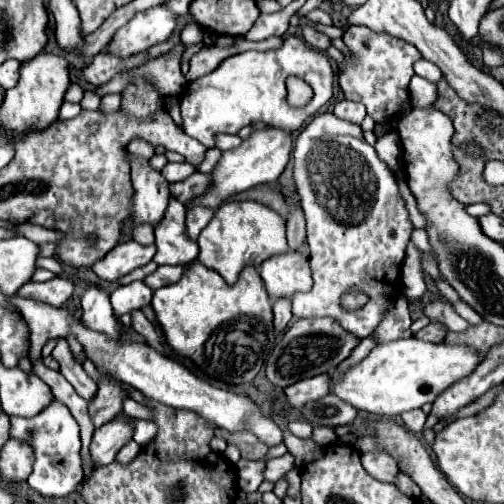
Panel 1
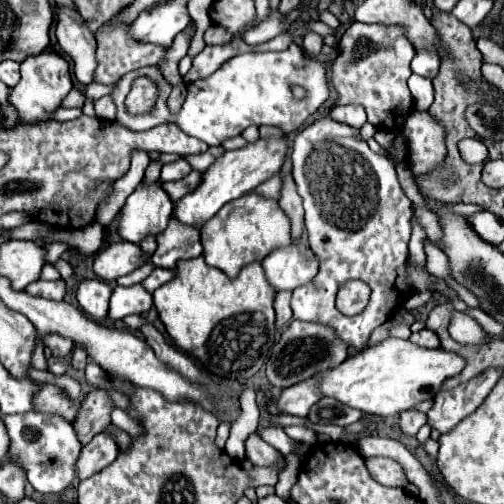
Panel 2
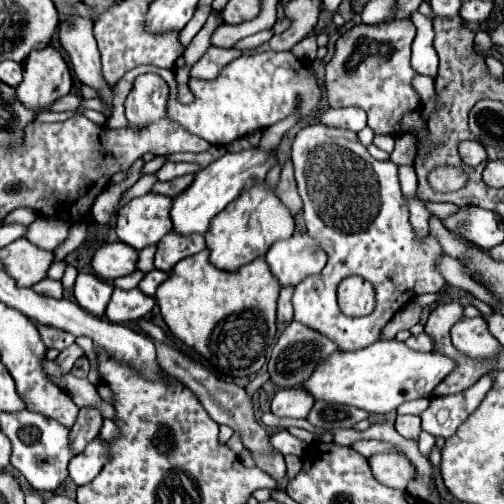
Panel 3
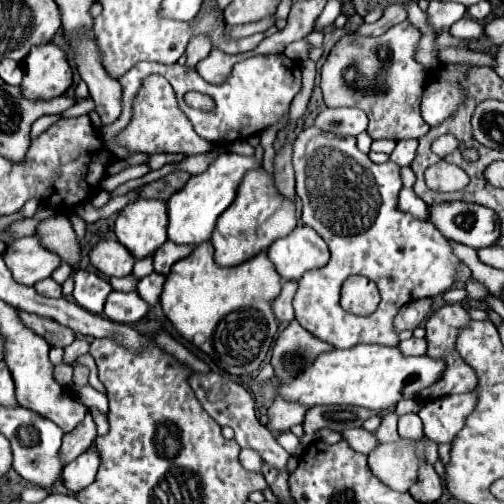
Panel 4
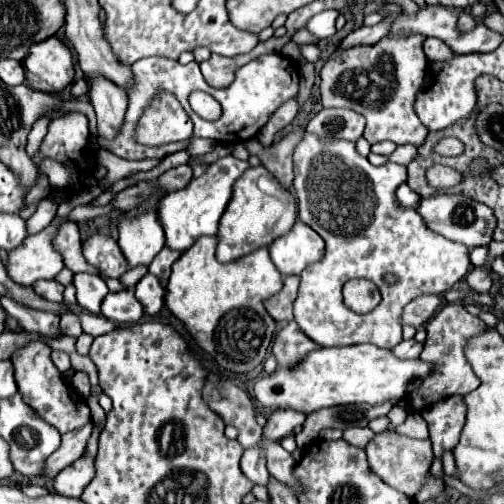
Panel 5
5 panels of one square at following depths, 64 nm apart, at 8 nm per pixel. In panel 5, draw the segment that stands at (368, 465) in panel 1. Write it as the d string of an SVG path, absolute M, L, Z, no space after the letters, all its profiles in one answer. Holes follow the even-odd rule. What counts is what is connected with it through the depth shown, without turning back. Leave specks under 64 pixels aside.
M396 432L376 434L366 446L366 454L368 454L370 470L378 478L382 478L388 486L402 492L408 498L414 498L424 488L424 484L428 482L432 460L434 460L430 440L412 440L412 438L396 434Z

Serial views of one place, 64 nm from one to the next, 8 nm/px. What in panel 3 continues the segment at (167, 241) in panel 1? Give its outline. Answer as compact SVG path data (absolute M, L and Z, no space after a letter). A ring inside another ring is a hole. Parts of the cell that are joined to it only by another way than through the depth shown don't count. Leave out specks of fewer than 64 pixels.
M168 232L168 236L164 236L164 240L160 240L158 244L154 266L162 272L170 272L178 260L200 252L204 246L206 244L204 240L200 240L200 236L196 236L196 240L176 240L176 236Z

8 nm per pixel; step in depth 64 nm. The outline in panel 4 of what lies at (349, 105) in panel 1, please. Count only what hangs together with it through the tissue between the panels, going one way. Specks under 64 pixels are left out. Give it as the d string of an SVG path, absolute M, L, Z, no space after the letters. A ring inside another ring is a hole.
M326 108L314 118L312 124L322 132L332 132L338 136L358 136L366 130L368 118L358 108Z

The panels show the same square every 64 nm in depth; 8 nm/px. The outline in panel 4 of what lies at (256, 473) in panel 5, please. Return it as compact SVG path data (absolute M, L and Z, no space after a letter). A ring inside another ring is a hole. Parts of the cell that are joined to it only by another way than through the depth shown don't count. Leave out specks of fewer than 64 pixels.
M242 450L240 452L240 464L248 470L248 472L262 472L262 464L264 460L258 456L258 452L254 450Z

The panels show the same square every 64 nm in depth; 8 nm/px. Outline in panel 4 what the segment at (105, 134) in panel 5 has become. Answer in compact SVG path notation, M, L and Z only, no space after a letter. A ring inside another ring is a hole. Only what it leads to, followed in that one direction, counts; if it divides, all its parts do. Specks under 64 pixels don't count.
M76 48L72 50L76 54L78 72L90 88L90 98L96 102L96 112L102 120L102 126L110 126L120 118L122 112L122 86L118 80L108 76L100 60L96 60L96 52L92 52L92 48L88 48L84 56L80 56Z

